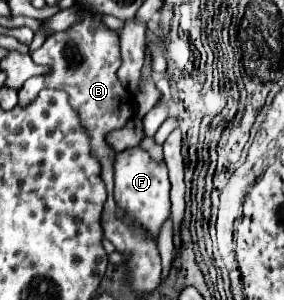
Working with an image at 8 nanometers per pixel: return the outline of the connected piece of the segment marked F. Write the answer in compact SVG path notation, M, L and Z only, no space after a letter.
M136 147L136 149L126 149L116 155L114 163L116 175L114 175L114 197L118 203L118 213L134 217L142 227L158 235L164 219L170 213L170 181L168 181L168 171L164 163L154 163L148 155L148 151Z

